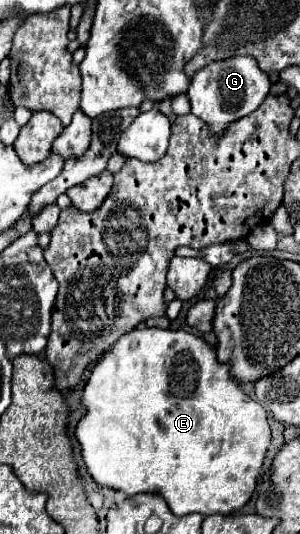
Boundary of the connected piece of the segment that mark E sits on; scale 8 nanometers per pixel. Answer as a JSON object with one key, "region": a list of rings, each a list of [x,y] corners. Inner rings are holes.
{"region":[[[136,327],[136,329],[132,329],[130,333],[122,335],[108,351],[104,351],[96,359],[94,369],[92,369],[92,373],[90,373],[84,389],[82,389],[80,407],[84,409],[84,413],[82,413],[82,417],[76,425],[76,439],[80,443],[82,459],[86,463],[86,469],[100,487],[110,487],[110,489],[122,491],[128,497],[136,495],[136,493],[154,493],[154,495],[164,497],[164,501],[168,503],[168,507],[174,515],[200,513],[204,517],[214,515],[214,513],[228,515],[232,511],[238,511],[252,497],[254,487],[256,487],[258,471],[262,467],[266,449],[270,445],[270,427],[268,427],[266,411],[260,403],[246,397],[246,393],[240,389],[240,385],[228,375],[228,365],[220,363],[216,359],[214,349],[202,337],[198,337],[194,333],[188,333],[188,331],[158,329],[158,327]]]}

